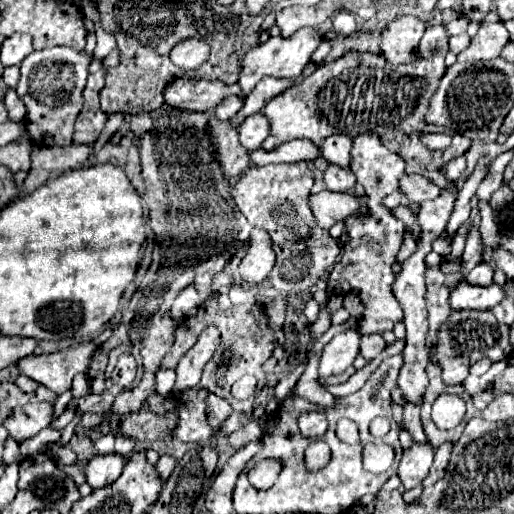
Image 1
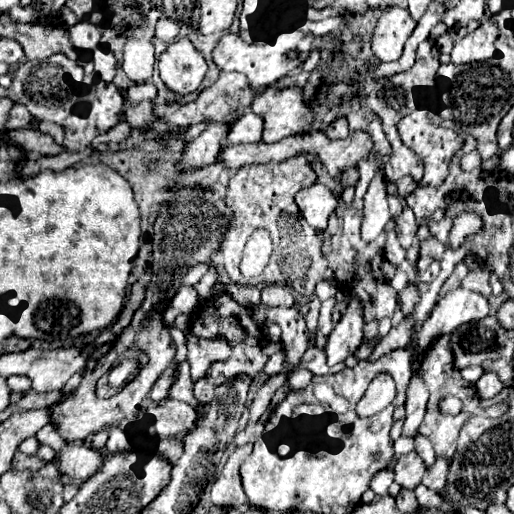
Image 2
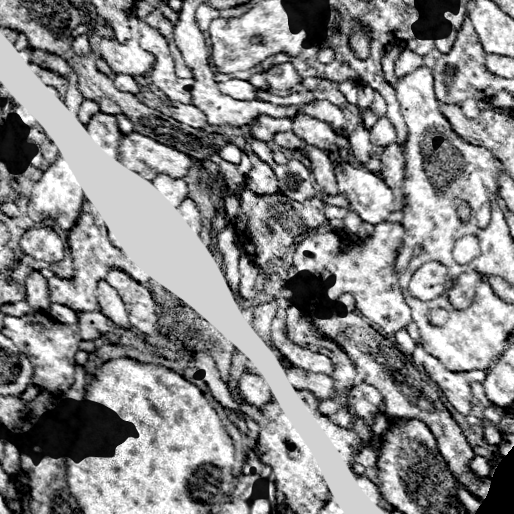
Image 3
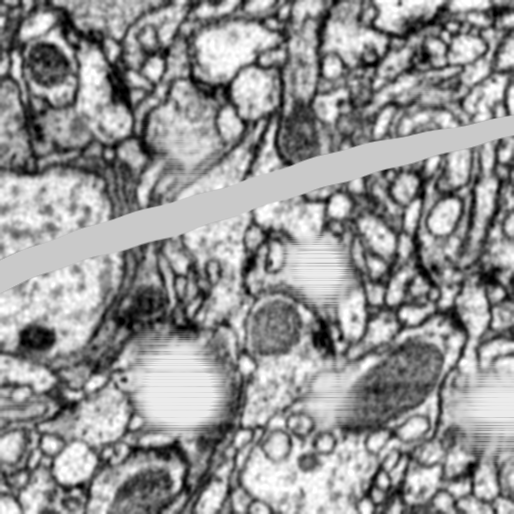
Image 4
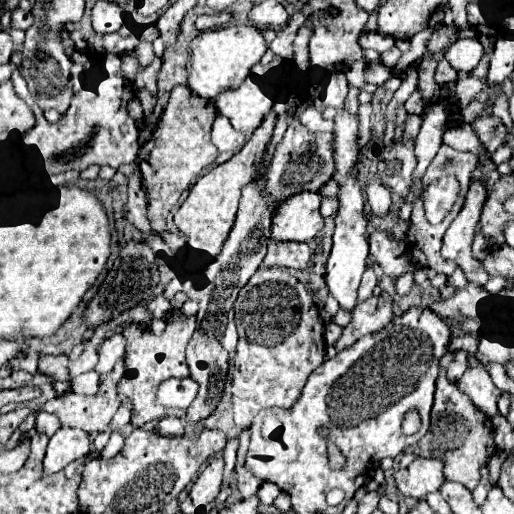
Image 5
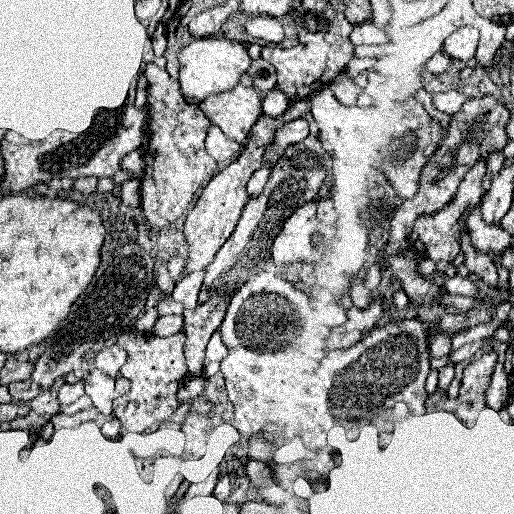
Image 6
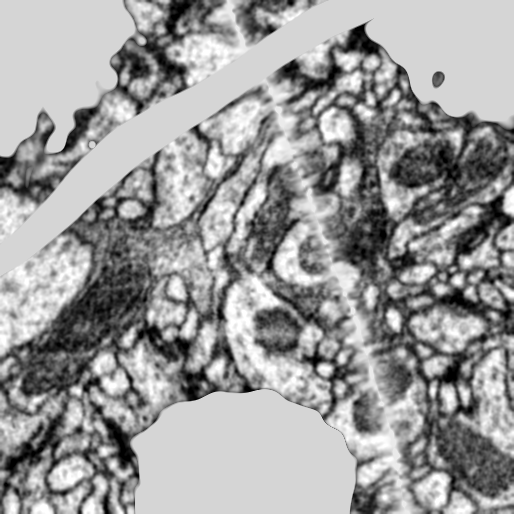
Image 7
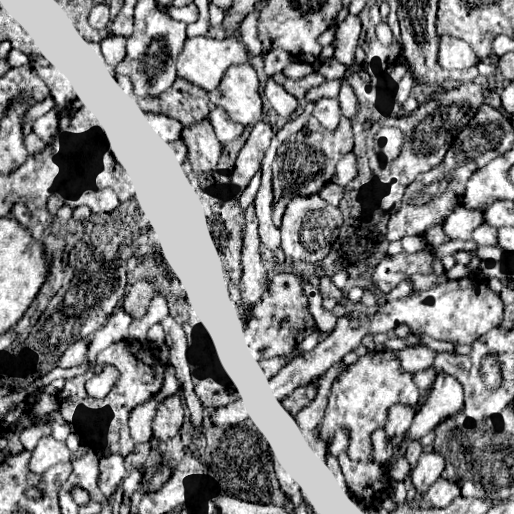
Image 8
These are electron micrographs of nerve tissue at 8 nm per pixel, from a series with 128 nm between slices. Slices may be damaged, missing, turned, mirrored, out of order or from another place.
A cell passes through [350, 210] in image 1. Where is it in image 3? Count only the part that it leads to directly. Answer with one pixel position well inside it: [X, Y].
[262, 178]

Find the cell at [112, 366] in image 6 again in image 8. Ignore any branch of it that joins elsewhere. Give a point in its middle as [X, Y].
[76, 354]

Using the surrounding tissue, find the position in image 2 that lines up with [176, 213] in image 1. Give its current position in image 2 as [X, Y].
[178, 210]

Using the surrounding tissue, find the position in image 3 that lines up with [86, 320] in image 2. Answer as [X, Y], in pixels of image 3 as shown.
[225, 449]

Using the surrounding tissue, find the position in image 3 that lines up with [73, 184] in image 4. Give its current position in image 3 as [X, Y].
[108, 396]

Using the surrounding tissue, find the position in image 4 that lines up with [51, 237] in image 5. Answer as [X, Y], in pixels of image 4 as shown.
[47, 225]

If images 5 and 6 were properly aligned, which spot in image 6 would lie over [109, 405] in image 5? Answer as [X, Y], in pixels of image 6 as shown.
[109, 413]

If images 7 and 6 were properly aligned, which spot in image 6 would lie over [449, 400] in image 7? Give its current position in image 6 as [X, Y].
[439, 393]

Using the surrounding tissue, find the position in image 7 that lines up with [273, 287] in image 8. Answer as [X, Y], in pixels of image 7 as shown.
[270, 312]

